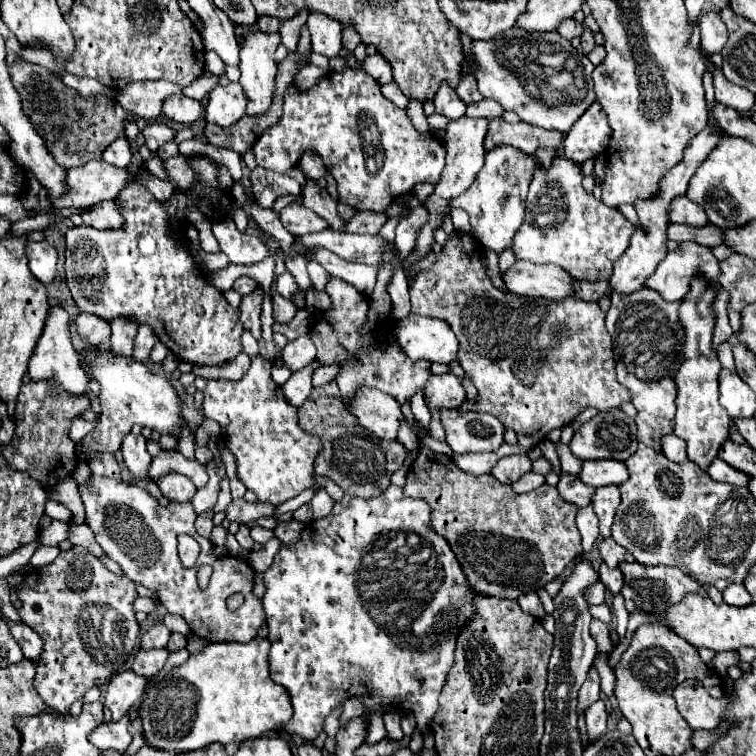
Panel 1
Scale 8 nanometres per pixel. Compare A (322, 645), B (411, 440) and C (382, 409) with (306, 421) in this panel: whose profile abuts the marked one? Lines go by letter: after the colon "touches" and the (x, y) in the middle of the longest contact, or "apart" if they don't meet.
A: touches (370, 497)
B: touches (402, 445)
C: touches (365, 430)

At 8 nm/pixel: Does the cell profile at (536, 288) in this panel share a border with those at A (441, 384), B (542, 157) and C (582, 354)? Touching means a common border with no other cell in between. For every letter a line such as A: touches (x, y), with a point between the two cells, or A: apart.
A: apart
B: apart
C: touches (538, 297)

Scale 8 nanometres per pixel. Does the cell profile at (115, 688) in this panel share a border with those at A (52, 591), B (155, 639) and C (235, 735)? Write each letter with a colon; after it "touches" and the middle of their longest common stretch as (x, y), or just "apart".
A: touches (114, 675)
B: apart
C: touches (143, 694)

